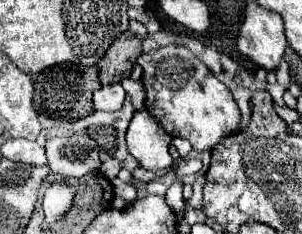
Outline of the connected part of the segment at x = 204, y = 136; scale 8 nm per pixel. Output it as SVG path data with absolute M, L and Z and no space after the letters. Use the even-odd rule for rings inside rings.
M164 46L142 54L138 64L144 68L142 84L146 90L146 110L162 124L170 136L190 140L196 152L210 150L240 126L240 110L230 90L184 46ZM184 76L190 76L184 84Z

